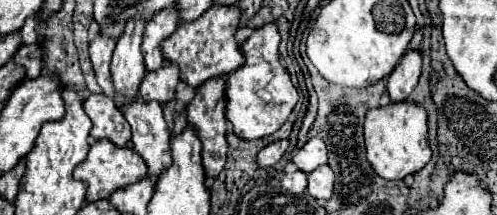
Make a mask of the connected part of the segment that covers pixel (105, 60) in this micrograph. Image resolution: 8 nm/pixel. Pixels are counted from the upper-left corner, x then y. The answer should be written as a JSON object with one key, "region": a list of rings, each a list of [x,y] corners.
{"region":[[[96,33],[96,37],[90,43],[90,59],[94,65],[94,73],[98,79],[98,85],[102,87],[104,95],[114,99],[114,83],[112,83],[112,73],[110,73],[110,61],[112,61],[112,51],[114,51],[116,41],[112,37],[104,37],[102,33]]]}

